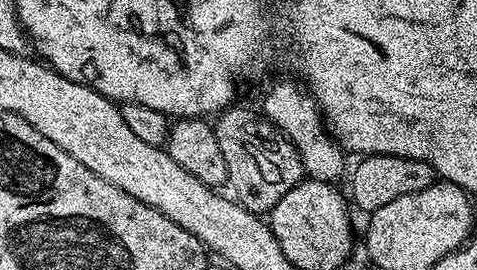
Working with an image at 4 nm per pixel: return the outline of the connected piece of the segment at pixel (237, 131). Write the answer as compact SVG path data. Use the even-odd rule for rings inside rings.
M231 105L213 120L216 141L220 141L220 150L224 156L224 165L228 165L228 187L231 187L233 198L243 207L255 213L269 213L278 206L281 199L294 189L297 183L303 182L302 158L290 140L273 127L261 114L253 115L239 105Z

